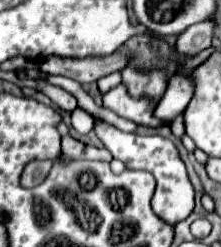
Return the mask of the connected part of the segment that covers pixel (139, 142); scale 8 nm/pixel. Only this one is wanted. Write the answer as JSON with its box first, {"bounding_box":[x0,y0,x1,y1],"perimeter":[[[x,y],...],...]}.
{"bounding_box":[95,123,195,225],"perimeter":[[[97,123],[95,133],[101,139],[101,143],[105,145],[105,149],[109,149],[113,159],[123,161],[127,169],[143,169],[143,171],[149,171],[155,177],[157,187],[155,187],[155,195],[151,199],[151,207],[165,223],[177,225],[179,221],[187,219],[193,213],[195,191],[193,191],[193,185],[187,177],[185,163],[181,161],[179,151],[173,145],[173,141],[169,141],[161,135],[141,137],[141,135],[135,135],[135,133],[123,133],[123,131],[119,131],[119,129],[115,129],[107,123]]]}

